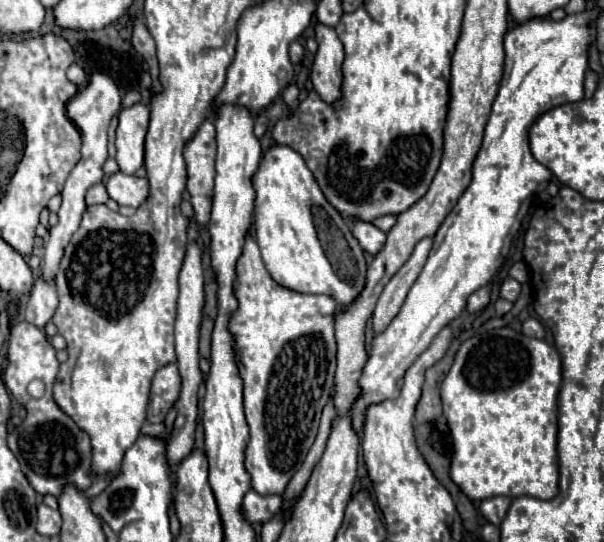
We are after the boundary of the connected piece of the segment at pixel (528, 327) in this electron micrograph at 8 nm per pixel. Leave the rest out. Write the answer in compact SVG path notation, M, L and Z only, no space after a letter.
M533 317L523 323L523 333L525 333L527 337L535 337L535 339L543 339L543 337L545 337L543 325L541 325L537 319L533 319Z

